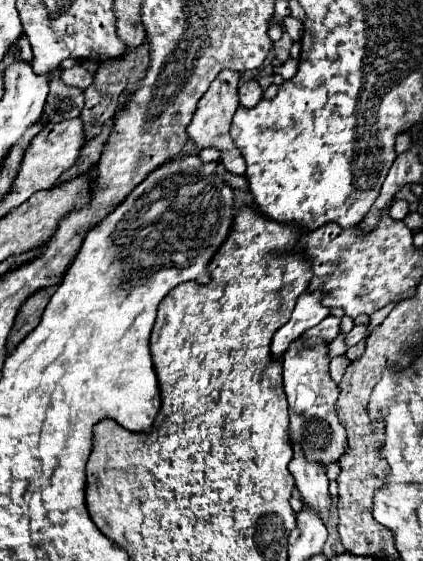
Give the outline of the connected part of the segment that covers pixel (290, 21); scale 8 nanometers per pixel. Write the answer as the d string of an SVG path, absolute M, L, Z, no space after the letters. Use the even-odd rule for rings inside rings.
M287 16L287 18L283 20L283 26L285 26L287 34L289 34L295 42L301 40L301 20L297 20L297 18L293 18L293 16Z

